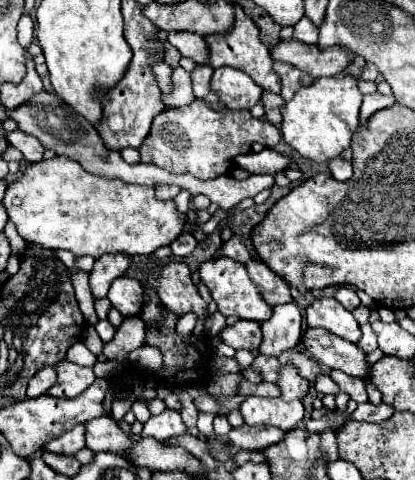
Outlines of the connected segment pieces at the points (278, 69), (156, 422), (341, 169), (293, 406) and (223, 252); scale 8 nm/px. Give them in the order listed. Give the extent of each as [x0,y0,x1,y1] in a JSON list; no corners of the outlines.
[[274,62,312,100],[142,408,188,442],[330,158,352,180],[240,396,304,432],[220,234,250,264]]

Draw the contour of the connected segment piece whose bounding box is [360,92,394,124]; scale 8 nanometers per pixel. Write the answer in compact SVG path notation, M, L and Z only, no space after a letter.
M378 92L364 96L362 108L360 108L360 124L366 124L368 118L370 118L374 112L384 110L384 108L388 108L388 106L392 106L392 104L394 104L392 96L382 96L382 94L378 94Z

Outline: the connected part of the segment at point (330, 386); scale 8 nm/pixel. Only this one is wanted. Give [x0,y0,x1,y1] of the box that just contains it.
[314,374,338,394]

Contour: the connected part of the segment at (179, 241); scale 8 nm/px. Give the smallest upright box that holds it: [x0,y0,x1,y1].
[170,232,196,256]

